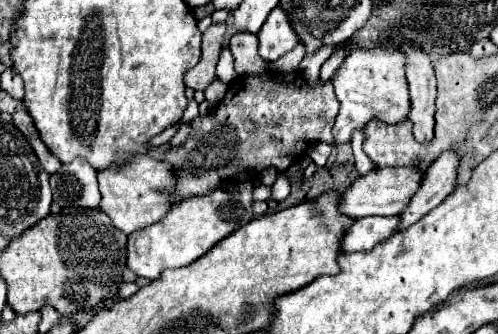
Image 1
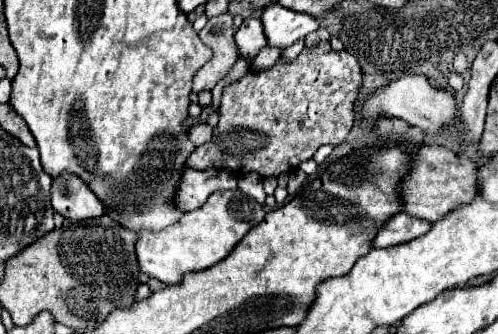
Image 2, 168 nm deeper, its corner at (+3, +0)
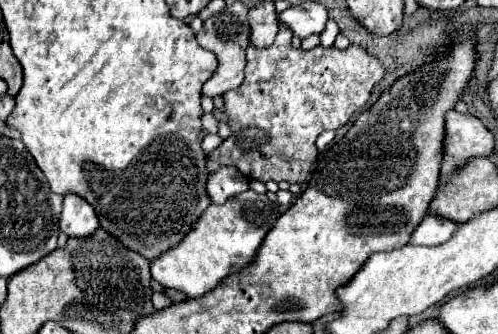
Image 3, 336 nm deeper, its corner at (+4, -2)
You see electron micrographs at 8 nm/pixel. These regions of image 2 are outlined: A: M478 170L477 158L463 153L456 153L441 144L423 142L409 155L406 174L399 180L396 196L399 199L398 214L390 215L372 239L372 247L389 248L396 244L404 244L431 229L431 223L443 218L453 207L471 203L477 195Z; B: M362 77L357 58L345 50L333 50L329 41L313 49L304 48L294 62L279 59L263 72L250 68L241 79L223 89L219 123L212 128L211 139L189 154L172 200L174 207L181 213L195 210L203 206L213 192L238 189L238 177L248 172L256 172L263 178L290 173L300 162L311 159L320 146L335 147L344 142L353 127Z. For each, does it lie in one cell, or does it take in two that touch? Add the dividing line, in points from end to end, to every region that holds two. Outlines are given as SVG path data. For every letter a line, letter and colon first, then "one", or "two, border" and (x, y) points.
A: two, border (399, 210), (415, 218), (430, 223)
B: two, border (186, 167), (192, 167), (197, 170), (209, 167), (231, 169), (238, 176)

